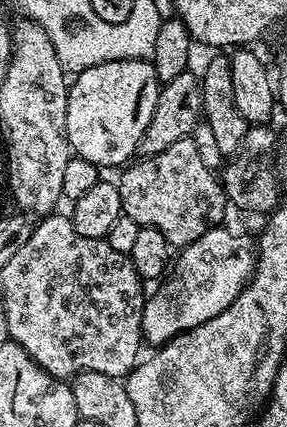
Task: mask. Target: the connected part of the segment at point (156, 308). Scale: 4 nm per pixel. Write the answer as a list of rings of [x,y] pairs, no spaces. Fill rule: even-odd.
[[[228,226],[211,228],[202,238],[193,244],[187,244],[179,249],[174,260],[176,277],[165,286],[161,292],[147,297],[142,310],[143,339],[152,343],[152,346],[163,346],[168,341],[188,332],[192,328],[202,326],[202,322],[210,322],[222,310],[242,294],[252,278],[256,268],[257,249],[244,236],[231,232]],[[180,256],[180,257],[179,257]]]

